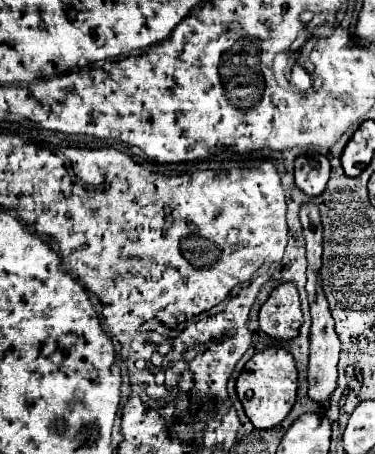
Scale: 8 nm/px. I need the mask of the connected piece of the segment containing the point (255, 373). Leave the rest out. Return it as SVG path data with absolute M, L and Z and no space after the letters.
M267 347L255 353L243 367L235 383L237 397L245 409L245 415L257 429L271 429L287 417L297 393L297 369L293 355L283 347Z

